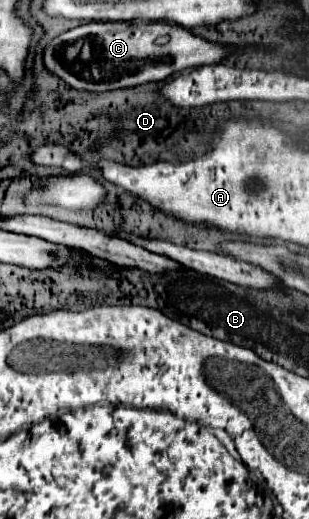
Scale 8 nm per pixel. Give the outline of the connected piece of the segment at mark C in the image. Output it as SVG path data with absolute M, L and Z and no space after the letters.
M84 23L58 37L54 37L44 53L44 67L66 81L74 89L84 91L114 91L138 87L150 81L164 81L166 77L184 69L218 63L226 49L208 43L188 29L170 23Z

